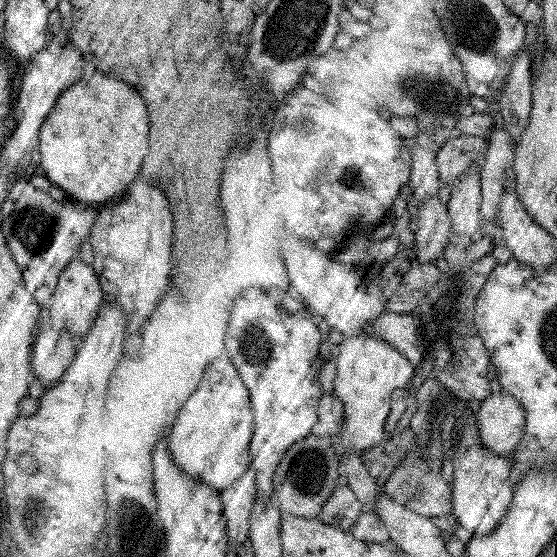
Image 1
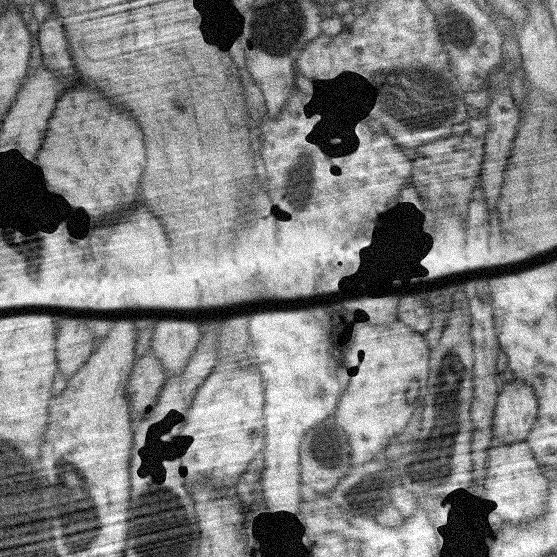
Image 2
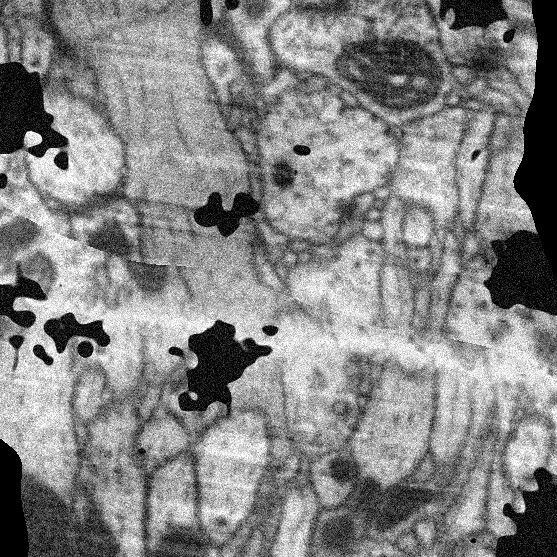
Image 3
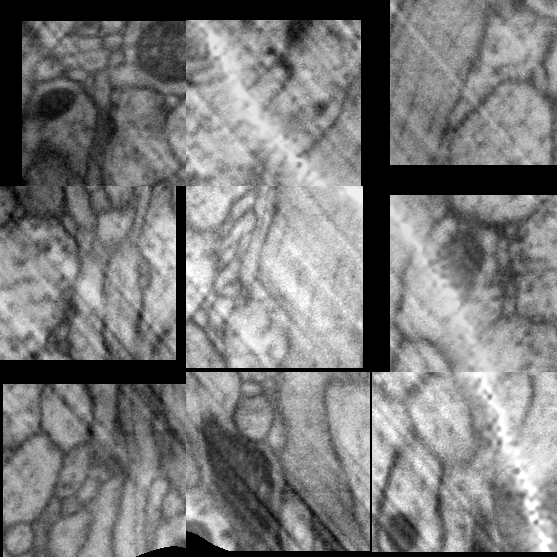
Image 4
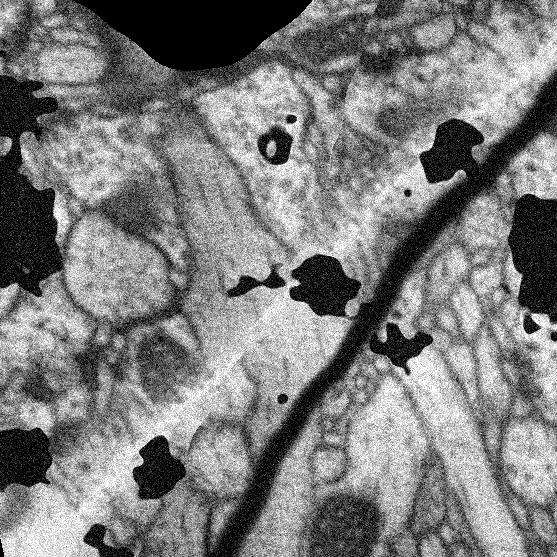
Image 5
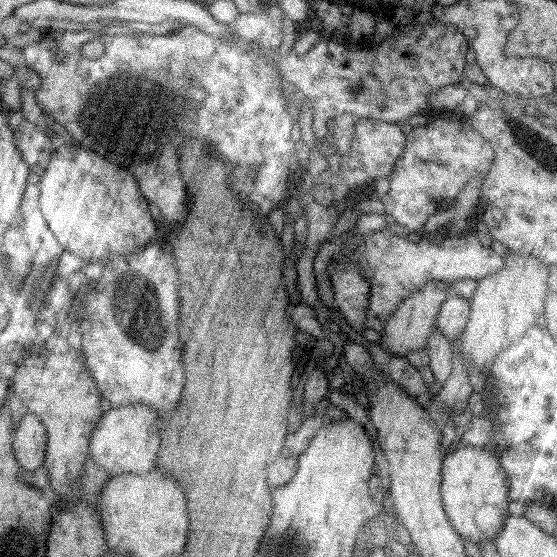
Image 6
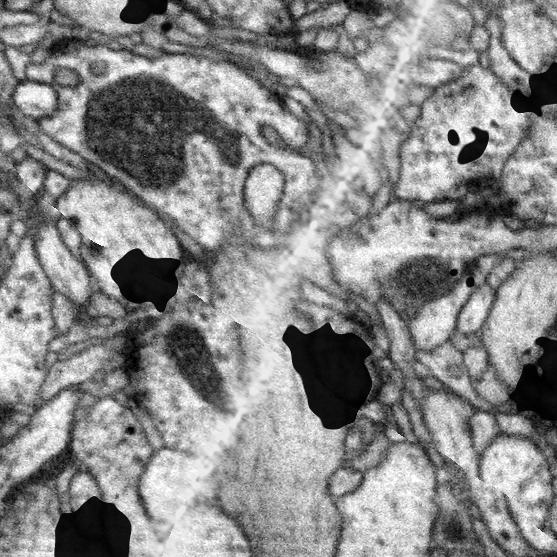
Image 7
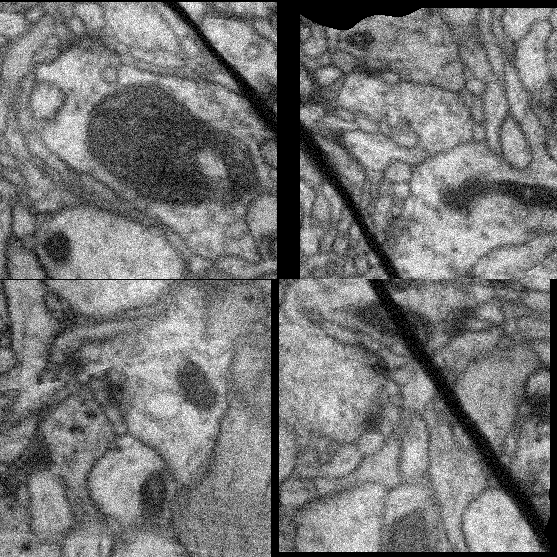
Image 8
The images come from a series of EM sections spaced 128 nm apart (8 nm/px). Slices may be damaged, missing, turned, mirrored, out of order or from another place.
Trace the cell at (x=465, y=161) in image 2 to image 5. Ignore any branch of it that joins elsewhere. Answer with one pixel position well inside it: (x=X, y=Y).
(x=481, y=227)

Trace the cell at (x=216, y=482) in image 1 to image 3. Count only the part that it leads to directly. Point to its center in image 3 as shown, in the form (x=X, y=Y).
(x=232, y=456)

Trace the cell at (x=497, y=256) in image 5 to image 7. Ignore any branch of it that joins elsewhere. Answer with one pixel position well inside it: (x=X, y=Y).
(x=473, y=315)

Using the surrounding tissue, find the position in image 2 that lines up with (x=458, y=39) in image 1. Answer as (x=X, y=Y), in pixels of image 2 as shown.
(x=436, y=40)

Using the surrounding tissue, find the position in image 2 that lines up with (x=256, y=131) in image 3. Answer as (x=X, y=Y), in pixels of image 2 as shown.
(x=276, y=154)

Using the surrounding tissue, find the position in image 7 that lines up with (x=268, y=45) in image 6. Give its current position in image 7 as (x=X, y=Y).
(x=272, y=50)

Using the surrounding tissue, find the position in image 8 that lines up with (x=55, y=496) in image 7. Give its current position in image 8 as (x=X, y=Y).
(x=16, y=475)

